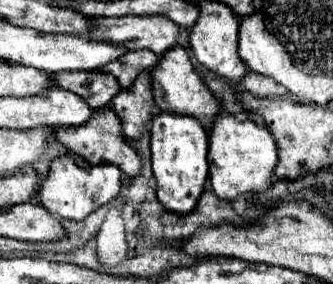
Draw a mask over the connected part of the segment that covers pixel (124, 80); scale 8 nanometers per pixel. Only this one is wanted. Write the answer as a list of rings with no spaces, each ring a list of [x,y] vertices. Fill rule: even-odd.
[[[130,50],[122,54],[122,58],[102,66],[100,72],[112,74],[118,80],[118,84],[124,88],[124,86],[130,86],[130,82],[134,82],[134,78],[142,70],[152,70],[156,62],[158,62],[158,56],[152,50]]]

